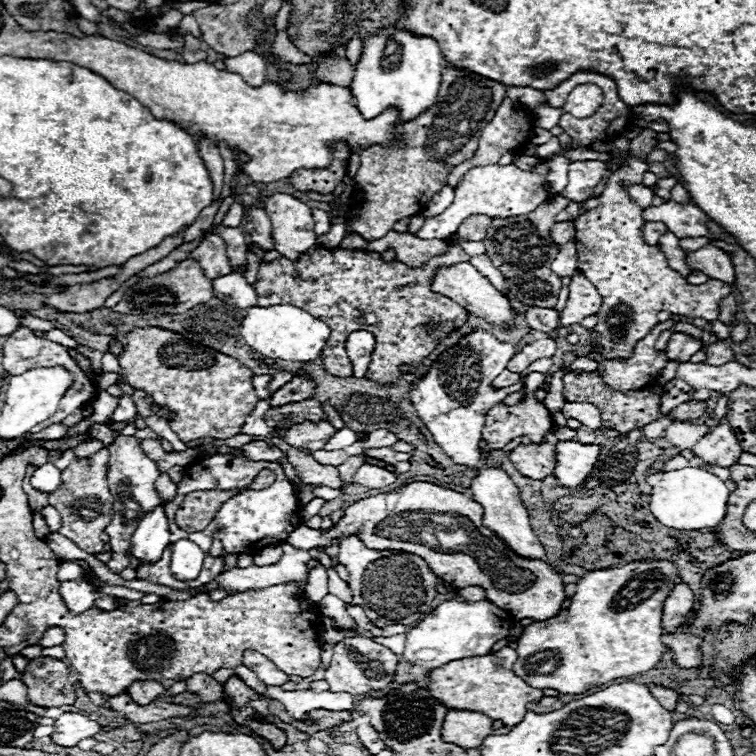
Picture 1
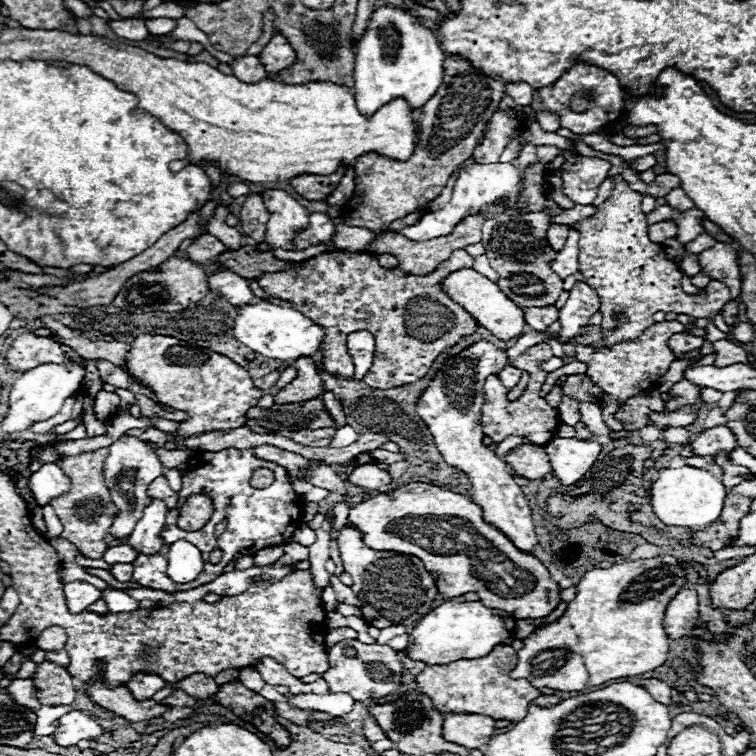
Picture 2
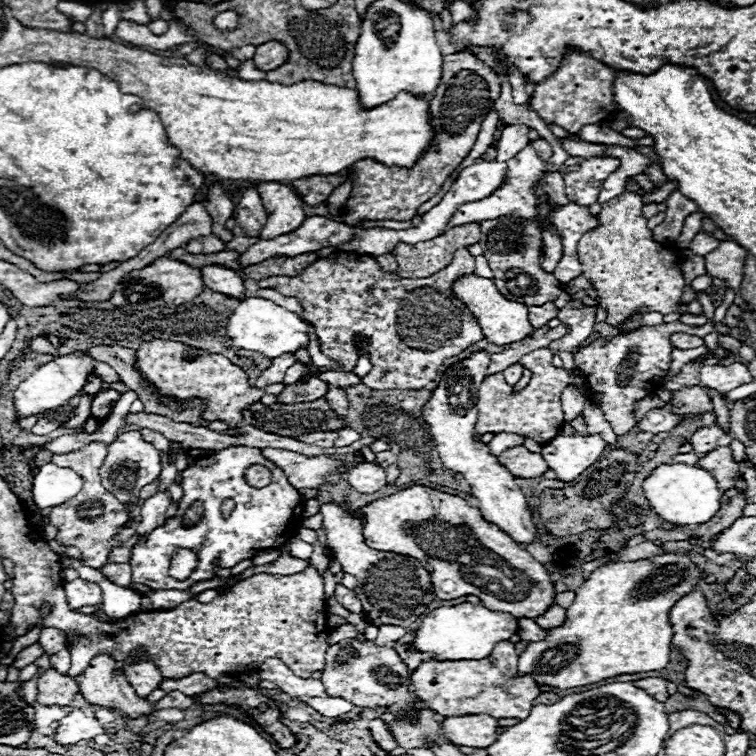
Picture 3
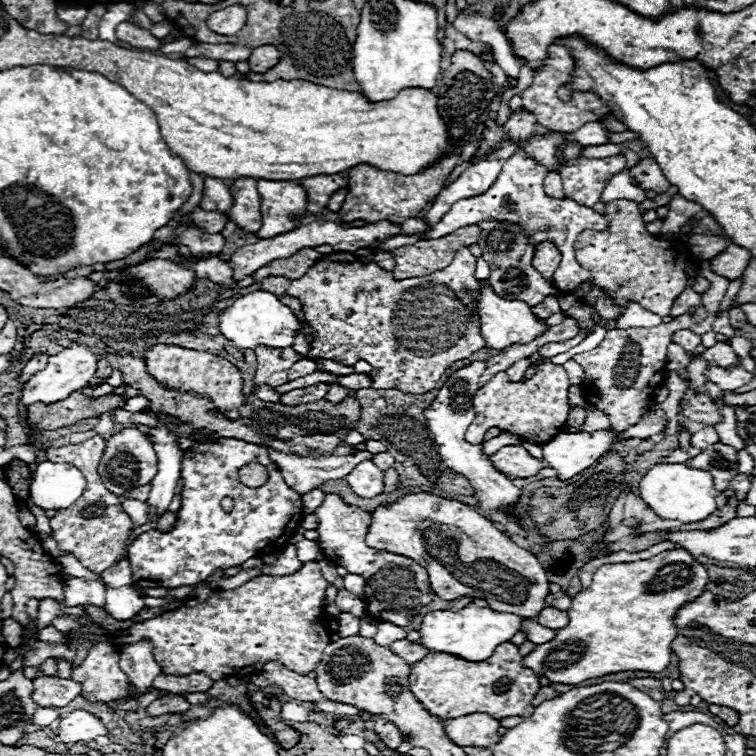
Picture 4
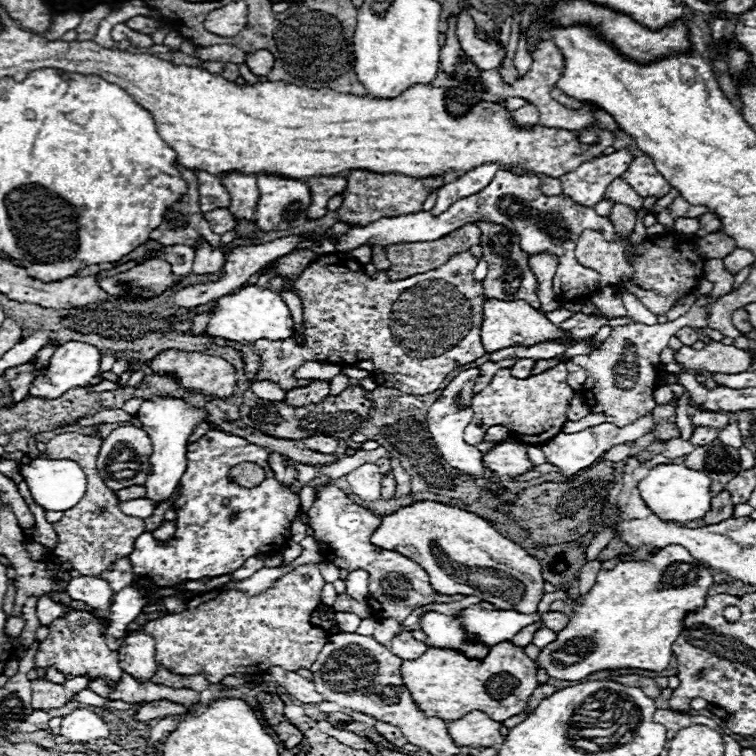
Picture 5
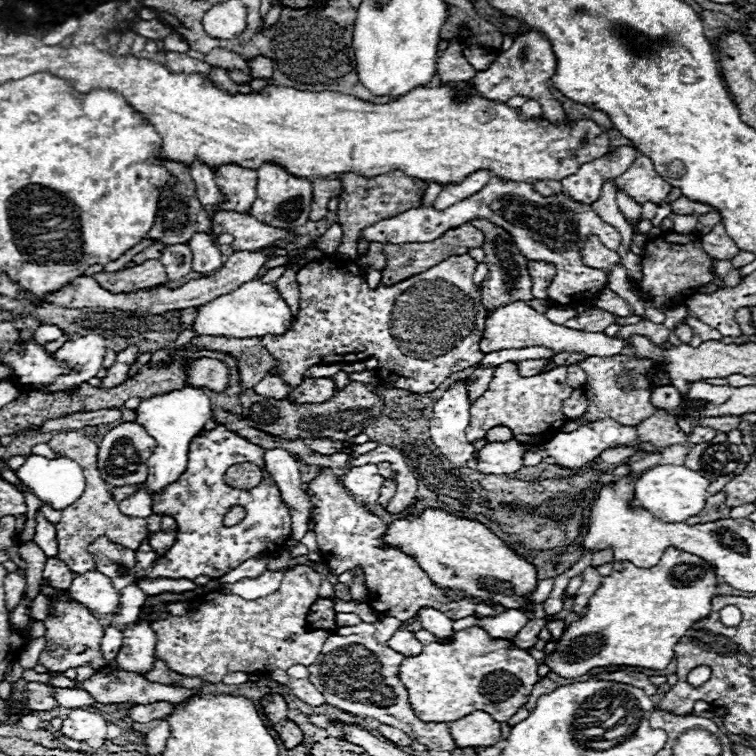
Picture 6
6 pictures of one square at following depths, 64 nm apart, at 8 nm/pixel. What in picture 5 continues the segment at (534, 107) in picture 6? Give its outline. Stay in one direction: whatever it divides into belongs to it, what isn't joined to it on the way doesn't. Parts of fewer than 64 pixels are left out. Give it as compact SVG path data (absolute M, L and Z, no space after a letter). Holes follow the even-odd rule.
M526 104L512 112L512 120L518 126L536 126L538 124L538 110L532 104Z

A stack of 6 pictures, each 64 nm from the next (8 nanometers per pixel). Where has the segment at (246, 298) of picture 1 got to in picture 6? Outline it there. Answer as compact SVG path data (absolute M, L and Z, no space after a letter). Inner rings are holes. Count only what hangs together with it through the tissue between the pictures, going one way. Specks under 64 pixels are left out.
M198 232L192 236L192 240L188 242L190 250L192 250L192 270L194 272L214 272L218 270L224 260L220 250L216 248L216 244L208 238L208 234Z

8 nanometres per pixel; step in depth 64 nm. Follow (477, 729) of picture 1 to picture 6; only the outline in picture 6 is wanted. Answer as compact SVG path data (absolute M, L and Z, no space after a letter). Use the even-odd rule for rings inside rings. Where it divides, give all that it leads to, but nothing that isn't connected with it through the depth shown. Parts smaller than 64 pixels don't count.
M482 710L450 722L450 732L458 748L494 746L496 742L500 742L500 722L492 720L492 716Z

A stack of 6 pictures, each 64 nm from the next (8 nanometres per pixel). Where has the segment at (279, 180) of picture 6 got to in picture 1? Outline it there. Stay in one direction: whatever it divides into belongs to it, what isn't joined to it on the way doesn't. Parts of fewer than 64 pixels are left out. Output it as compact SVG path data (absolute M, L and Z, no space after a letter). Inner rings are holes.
M290 194L268 196L264 204L272 224L272 240L276 242L276 250L284 258L298 262L300 256L316 244L310 206Z

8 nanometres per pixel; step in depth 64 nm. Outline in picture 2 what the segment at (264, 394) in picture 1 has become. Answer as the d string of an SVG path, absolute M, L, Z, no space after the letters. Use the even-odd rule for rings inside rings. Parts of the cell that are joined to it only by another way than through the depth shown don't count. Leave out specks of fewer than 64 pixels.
M274 370L274 372L270 372L270 374L262 376L262 378L256 378L256 380L254 380L254 386L256 386L262 394L268 394L268 388L274 386L274 382L278 380L278 376L280 376L280 370Z

